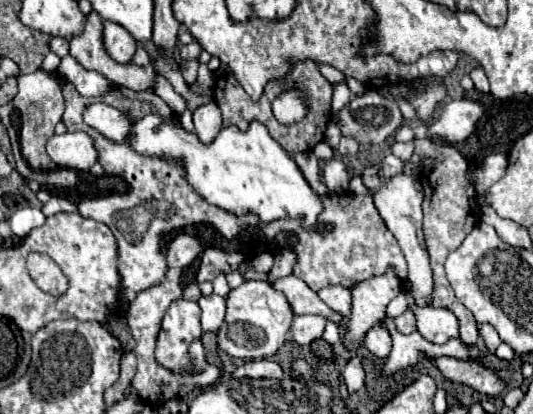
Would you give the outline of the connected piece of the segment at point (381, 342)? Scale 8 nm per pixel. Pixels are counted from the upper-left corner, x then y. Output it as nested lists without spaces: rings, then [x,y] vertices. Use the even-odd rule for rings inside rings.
[[[376,321],[376,323],[368,329],[368,333],[366,333],[366,337],[364,337],[364,347],[366,347],[372,355],[376,355],[376,357],[380,357],[380,359],[388,357],[388,353],[390,353],[390,349],[392,349],[392,337],[388,337],[388,329],[386,329],[380,321]]]

